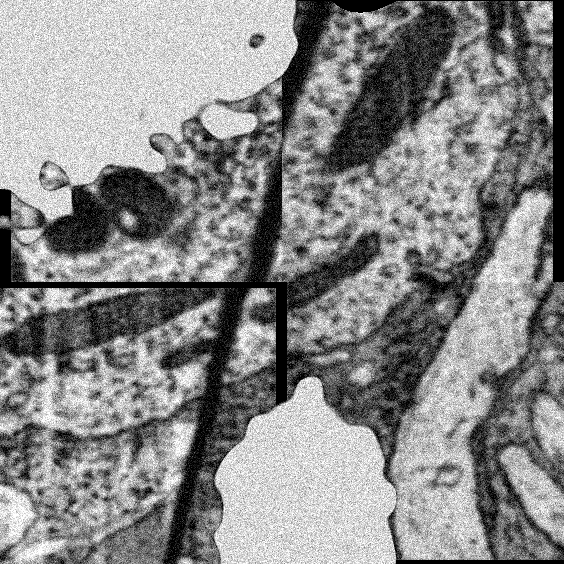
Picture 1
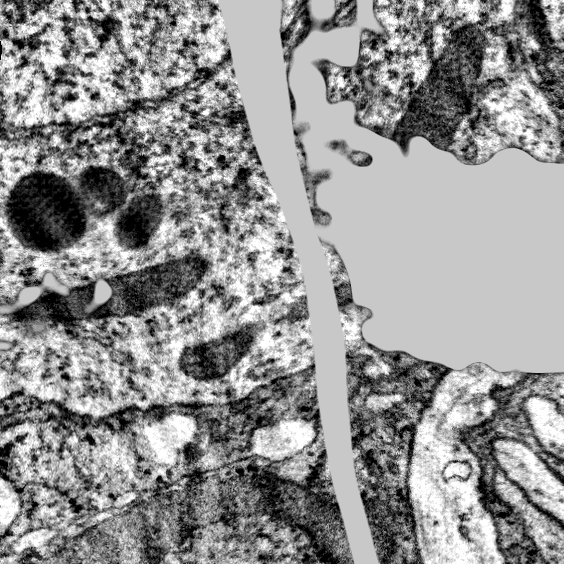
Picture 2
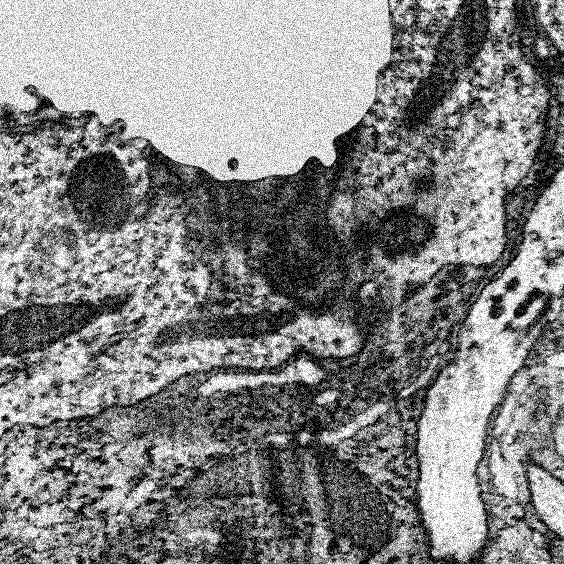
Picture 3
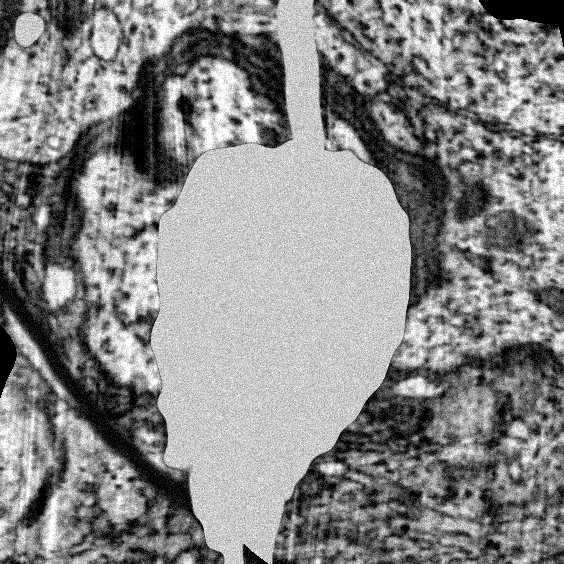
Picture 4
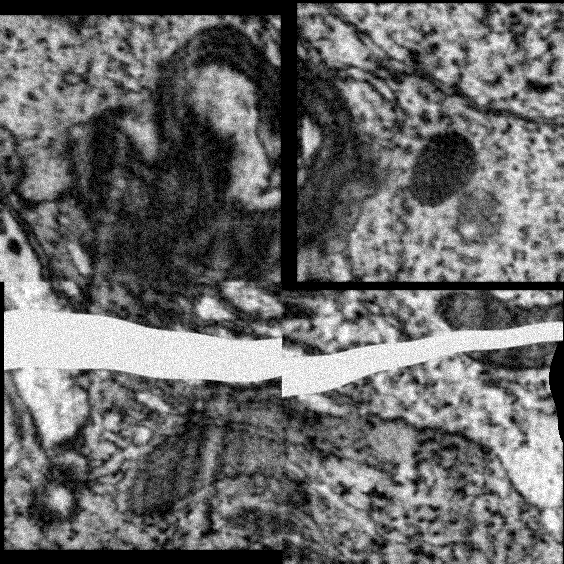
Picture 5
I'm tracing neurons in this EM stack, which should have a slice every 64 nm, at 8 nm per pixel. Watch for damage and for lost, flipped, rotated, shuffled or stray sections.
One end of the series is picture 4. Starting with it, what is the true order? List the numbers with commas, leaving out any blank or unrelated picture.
4, 5, 3, 1, 2

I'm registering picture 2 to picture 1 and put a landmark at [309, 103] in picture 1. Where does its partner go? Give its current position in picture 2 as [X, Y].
[371, 118]

